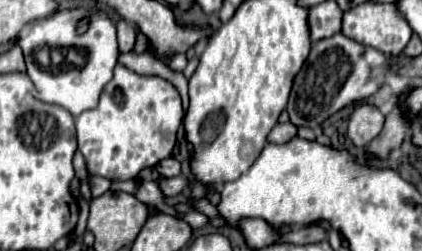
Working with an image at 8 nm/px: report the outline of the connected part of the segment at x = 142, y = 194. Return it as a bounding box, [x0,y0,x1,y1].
[136,180,177,216]

